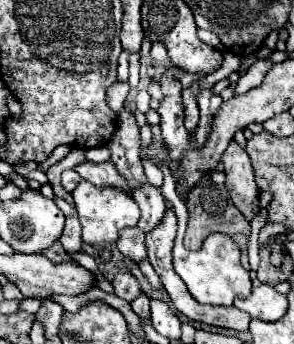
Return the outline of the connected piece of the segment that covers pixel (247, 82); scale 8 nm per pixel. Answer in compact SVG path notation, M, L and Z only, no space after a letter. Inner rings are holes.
M257 60L255 64L251 64L247 74L243 78L239 78L239 82L235 86L235 94L243 94L243 92L259 86L263 82L265 74L271 70L271 66L273 66L271 60Z

